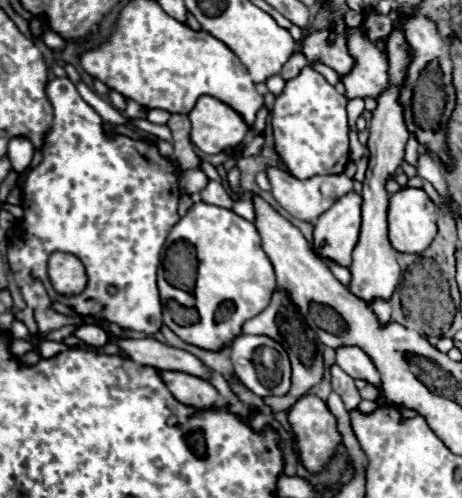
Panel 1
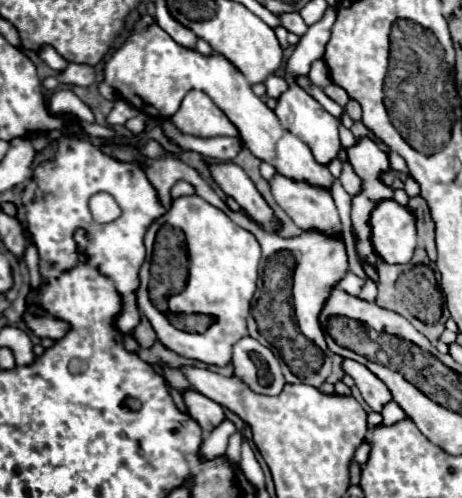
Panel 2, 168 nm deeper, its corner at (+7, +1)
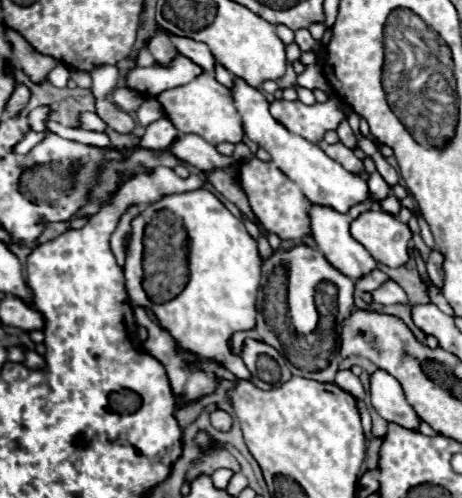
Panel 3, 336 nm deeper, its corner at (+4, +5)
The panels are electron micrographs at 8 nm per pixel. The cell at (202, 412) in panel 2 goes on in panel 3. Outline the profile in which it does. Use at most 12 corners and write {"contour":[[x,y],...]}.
{"contour":[[220,409],[212,411],[210,421],[218,431],[230,431],[232,417]]}

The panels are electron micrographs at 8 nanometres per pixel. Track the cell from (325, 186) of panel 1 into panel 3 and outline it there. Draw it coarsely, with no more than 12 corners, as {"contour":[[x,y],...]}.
{"contour":[[312,205],[312,237],[334,269],[350,279],[376,269],[350,235],[350,219]]}

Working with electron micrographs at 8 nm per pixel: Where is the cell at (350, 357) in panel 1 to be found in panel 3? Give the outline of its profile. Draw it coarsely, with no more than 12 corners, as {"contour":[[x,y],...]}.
{"contour":[[378,369],[370,381],[374,409],[390,423],[418,431],[420,417],[400,383]]}

